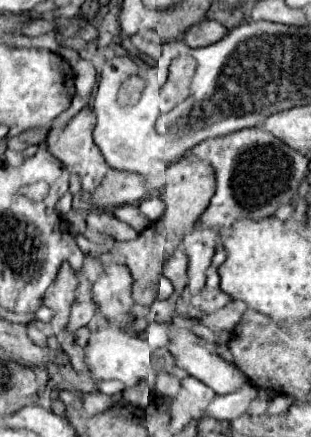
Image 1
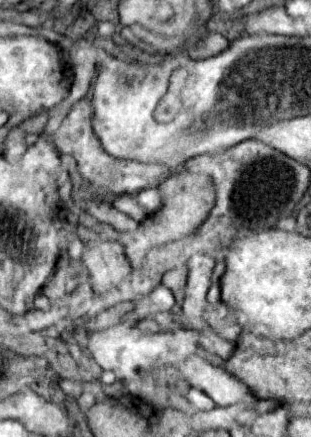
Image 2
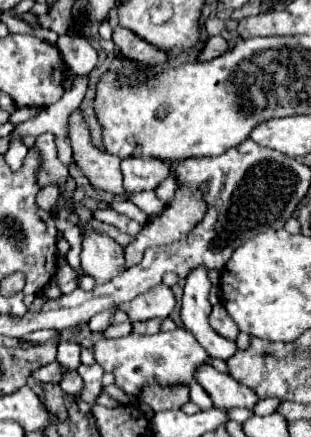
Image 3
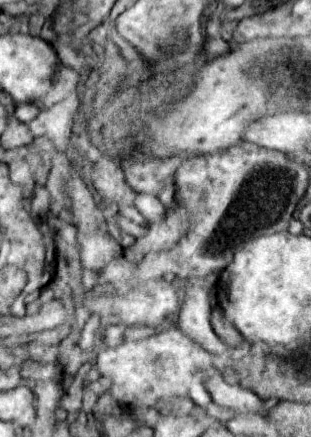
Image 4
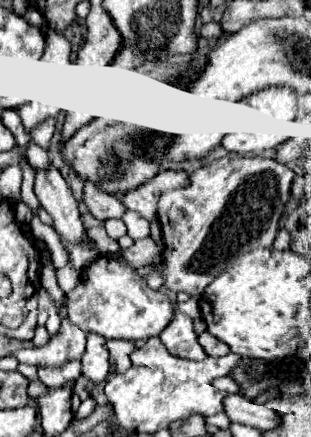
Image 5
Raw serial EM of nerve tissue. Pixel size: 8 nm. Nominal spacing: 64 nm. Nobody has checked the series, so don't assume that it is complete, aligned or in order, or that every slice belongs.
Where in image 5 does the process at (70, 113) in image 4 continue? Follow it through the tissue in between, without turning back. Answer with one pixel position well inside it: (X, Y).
(42, 136)

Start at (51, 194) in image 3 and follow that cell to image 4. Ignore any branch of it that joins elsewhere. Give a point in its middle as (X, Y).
(40, 202)

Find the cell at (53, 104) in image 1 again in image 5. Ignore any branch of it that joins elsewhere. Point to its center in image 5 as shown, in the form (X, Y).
(17, 47)

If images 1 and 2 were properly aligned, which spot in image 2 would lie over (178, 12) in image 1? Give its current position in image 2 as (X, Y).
(179, 23)

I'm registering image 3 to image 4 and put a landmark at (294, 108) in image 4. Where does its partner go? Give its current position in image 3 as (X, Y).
(294, 108)

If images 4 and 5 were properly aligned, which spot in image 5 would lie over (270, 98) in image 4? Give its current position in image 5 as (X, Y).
(262, 77)

